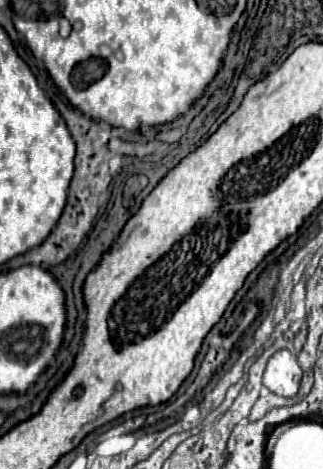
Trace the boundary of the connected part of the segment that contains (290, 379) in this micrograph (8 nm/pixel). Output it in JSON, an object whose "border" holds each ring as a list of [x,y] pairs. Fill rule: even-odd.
{"border":[[[287,349],[277,351],[265,369],[263,385],[281,397],[295,397],[301,383],[301,367],[297,363],[297,357],[289,353]]]}

